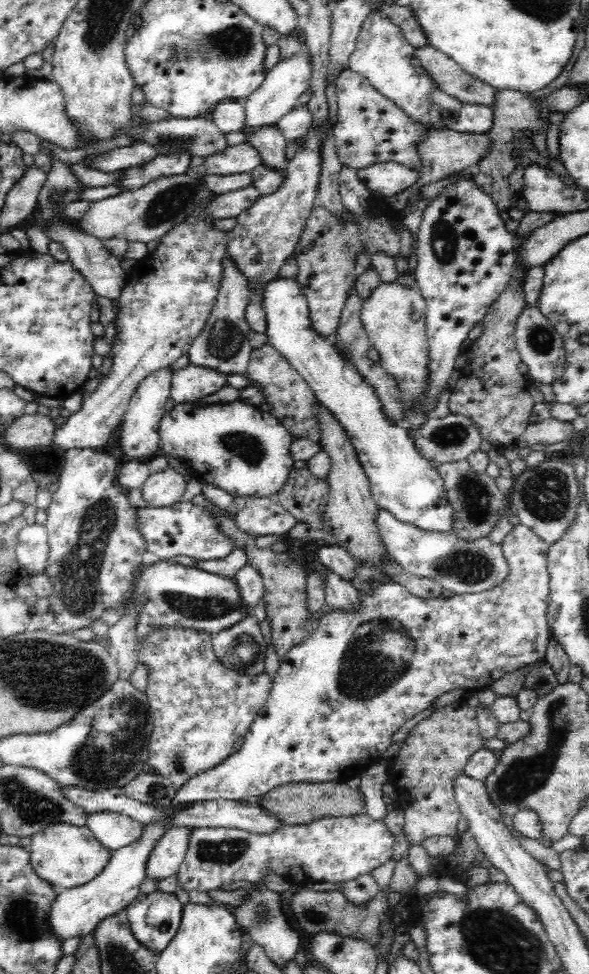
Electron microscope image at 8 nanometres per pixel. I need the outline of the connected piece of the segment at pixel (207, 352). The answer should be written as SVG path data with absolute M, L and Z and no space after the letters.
M226 257L223 265L223 280L211 315L200 336L186 352L188 353L188 364L214 369L225 375L244 374L247 372L248 360L253 351L247 337L251 330L244 320L246 306L250 301L248 300L248 285L244 281L244 275L240 273L240 269L232 263L232 259Z

